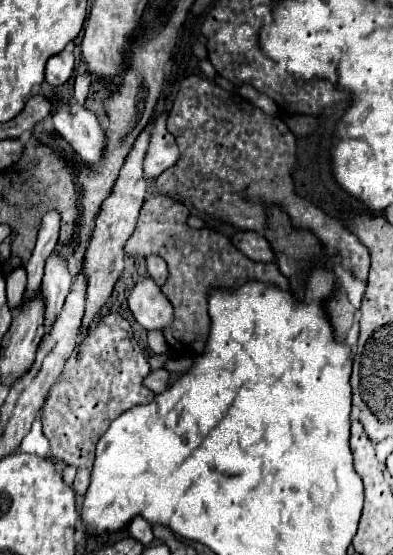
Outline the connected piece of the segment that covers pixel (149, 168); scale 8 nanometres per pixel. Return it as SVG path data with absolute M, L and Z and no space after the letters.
M159 109L153 121L149 147L143 161L143 173L147 179L157 179L165 169L175 165L179 159L179 149L175 145L173 135L165 129L165 121L167 121L167 109Z

